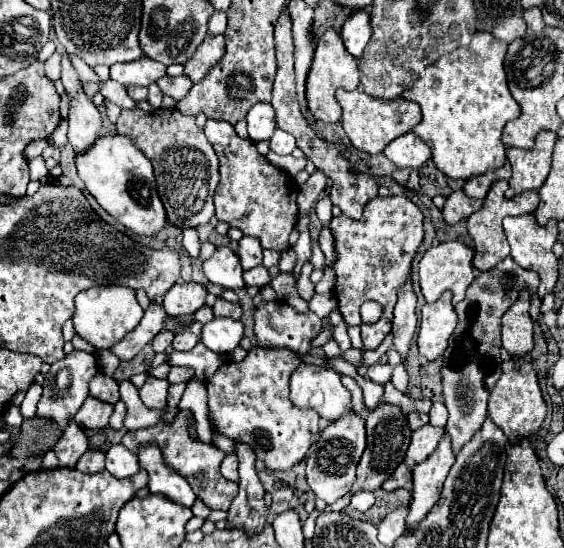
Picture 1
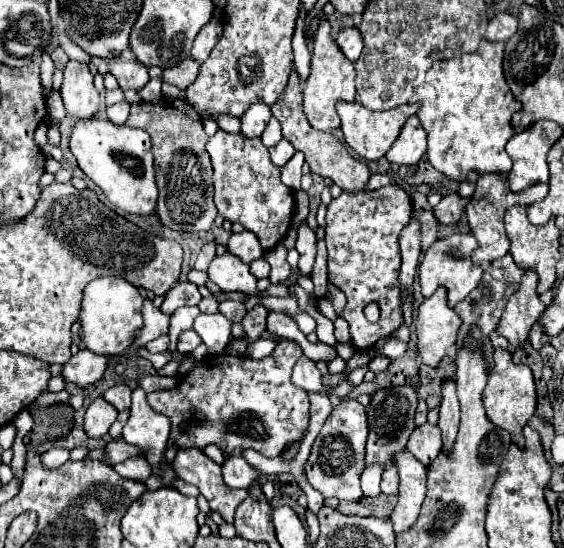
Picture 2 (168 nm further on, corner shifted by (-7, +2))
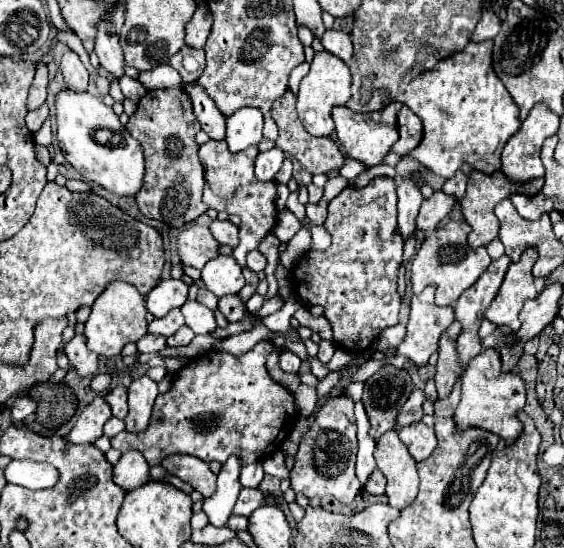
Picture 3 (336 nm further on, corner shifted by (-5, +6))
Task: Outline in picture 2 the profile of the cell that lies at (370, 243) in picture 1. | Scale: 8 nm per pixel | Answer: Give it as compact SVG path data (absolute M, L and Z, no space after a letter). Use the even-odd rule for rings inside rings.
M388 185L376 191L362 191L358 197L350 197L342 193L338 199L332 199L328 205L326 215L326 245L328 245L328 281L332 281L336 287L340 287L346 293L348 305L342 313L342 317L350 323L350 335L352 345L356 349L372 349L380 337L386 337L394 333L404 323L403 312L400 309L400 285L398 285L398 269L400 269L400 231L410 223L412 219L412 197L398 185ZM376 301L380 305L380 319L376 323L370 323L364 317L364 307Z

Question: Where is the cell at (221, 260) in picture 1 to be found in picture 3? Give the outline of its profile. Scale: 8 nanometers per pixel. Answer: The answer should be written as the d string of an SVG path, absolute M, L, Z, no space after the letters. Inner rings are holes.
M218 255L212 261L208 261L202 269L202 281L216 297L234 295L244 287L242 269L240 265L236 265L232 255Z

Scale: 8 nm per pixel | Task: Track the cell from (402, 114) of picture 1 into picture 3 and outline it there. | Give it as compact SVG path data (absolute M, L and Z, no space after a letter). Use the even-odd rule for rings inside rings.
M392 101L390 105L386 105L384 109L380 109L376 113L352 113L346 107L332 109L332 119L336 123L336 135L338 135L338 141L344 147L344 151L352 159L364 163L366 167L382 163L382 159L392 149L392 145L396 143L396 137L398 137L398 129L396 129L398 109L400 109L398 101Z

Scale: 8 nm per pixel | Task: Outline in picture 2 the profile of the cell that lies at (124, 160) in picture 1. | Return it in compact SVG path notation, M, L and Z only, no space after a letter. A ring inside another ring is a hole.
M90 119L74 125L70 147L80 169L104 191L106 199L112 205L126 213L142 217L156 213L158 187L154 181L150 135L146 131L128 125L114 125L110 121Z

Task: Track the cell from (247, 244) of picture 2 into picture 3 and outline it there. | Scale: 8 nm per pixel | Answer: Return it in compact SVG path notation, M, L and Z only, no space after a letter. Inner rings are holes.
M220 219L212 221L210 233L214 235L214 239L218 239L220 245L230 245L230 247L238 245L238 227L234 227L230 221L220 221Z

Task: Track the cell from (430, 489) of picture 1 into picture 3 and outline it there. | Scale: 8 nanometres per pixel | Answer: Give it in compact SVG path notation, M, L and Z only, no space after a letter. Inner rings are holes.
M446 333L440 337L440 349L438 349L438 363L436 363L436 389L438 397L448 397L454 383L458 381L462 373L462 367L458 363L458 351L456 341L452 341Z

